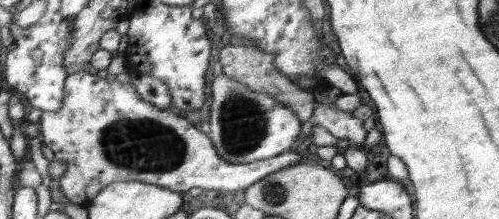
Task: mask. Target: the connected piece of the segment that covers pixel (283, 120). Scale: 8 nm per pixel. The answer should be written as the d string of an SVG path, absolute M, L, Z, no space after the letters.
M222 74L210 84L212 104L209 106L210 134L218 157L230 164L252 164L258 160L273 159L288 150L302 128L302 121L292 109L276 102L268 93L255 93L243 82Z

